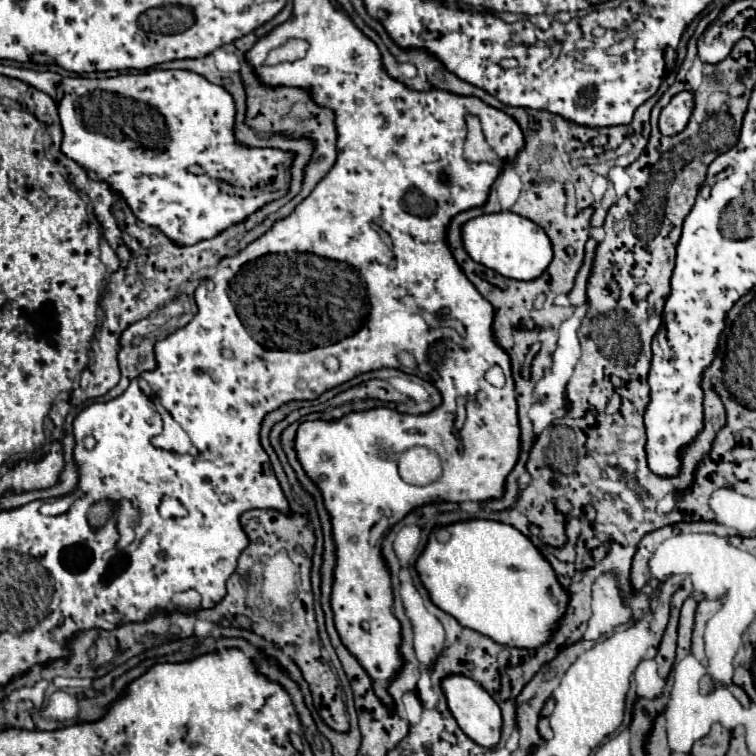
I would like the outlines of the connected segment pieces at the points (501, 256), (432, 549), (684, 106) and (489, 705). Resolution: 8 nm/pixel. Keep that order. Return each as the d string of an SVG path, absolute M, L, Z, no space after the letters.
M498 212L498 214L482 214L470 222L464 224L462 228L462 238L464 238L464 248L470 254L474 262L480 262L504 278L512 280L536 280L540 278L546 268L552 262L552 244L546 232L534 224L532 220L514 214L514 212Z
M466 520L450 524L446 528L434 527L432 531L435 536L430 536L422 556L416 562L416 570L438 608L452 614L462 626L476 630L504 646L540 648L550 642L552 634L558 628L558 622L566 614L570 594L566 588L562 588L550 562L542 556L542 552L532 544L528 536L524 536L510 524L494 520Z
M689 91L676 94L670 104L666 108L662 108L660 112L660 132L664 136L674 136L678 132L682 132L692 116L694 110L694 98Z
M448 676L442 680L442 688L444 688L446 700L448 700L450 712L454 714L454 718L458 720L458 724L466 732L466 736L470 736L476 744L480 744L484 748L494 748L498 744L500 732L502 732L502 714L500 714L498 704L492 700L492 696L466 676Z

